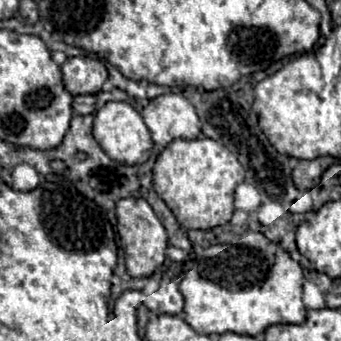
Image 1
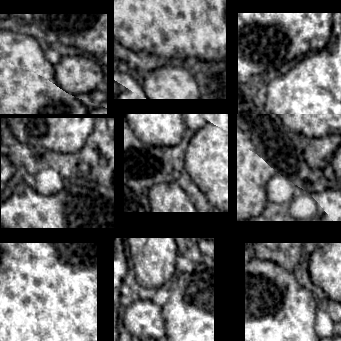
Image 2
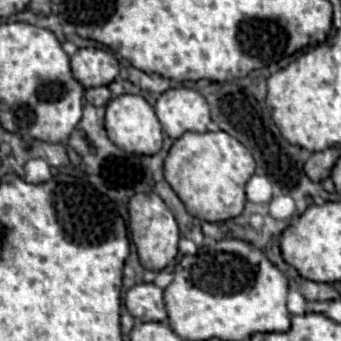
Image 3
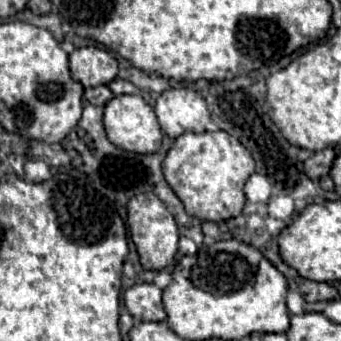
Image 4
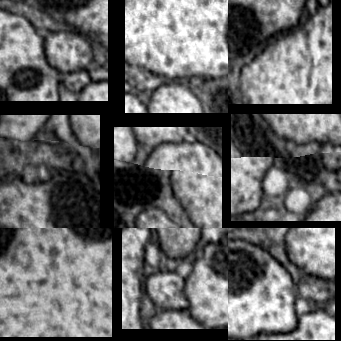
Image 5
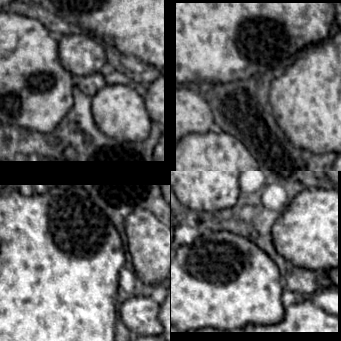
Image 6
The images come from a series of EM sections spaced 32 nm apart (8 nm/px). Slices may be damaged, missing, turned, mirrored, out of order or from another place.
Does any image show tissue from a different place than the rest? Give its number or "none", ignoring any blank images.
none

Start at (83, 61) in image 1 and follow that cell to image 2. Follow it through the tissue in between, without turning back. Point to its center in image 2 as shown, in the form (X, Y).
(75, 75)

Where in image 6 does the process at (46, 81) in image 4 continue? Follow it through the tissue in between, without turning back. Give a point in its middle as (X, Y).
(9, 64)

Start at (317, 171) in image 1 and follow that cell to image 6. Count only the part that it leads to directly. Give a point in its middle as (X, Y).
(319, 166)

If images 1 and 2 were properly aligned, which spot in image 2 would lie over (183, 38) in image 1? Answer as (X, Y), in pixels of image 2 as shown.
(185, 9)

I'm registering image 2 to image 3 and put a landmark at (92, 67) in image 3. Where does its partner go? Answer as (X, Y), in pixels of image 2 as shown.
(74, 74)

